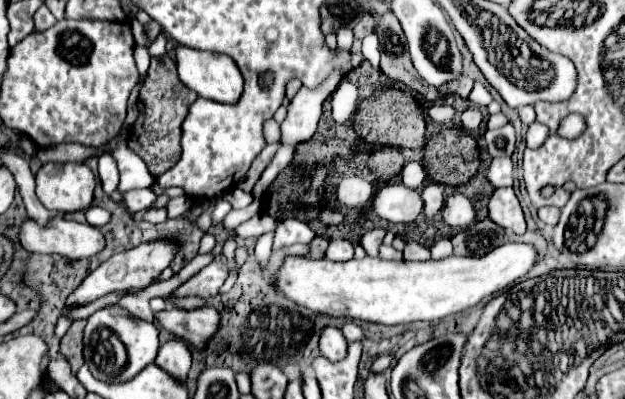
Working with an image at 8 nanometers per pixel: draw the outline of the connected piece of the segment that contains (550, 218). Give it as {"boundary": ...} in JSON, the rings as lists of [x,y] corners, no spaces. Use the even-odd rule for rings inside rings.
{"boundary":[[[541,207],[539,209],[539,219],[547,225],[557,225],[559,217],[561,217],[561,209],[557,209],[557,207]]]}

